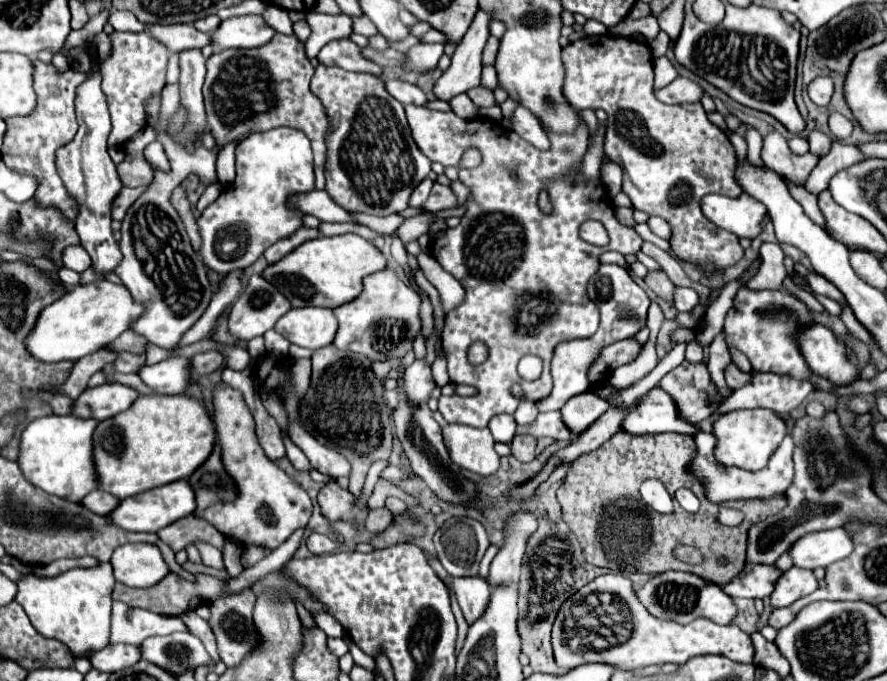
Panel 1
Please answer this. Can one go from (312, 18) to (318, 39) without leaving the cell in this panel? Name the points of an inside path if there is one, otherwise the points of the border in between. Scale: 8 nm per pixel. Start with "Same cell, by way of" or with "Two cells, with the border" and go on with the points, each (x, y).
Same cell, by way of (320, 29)

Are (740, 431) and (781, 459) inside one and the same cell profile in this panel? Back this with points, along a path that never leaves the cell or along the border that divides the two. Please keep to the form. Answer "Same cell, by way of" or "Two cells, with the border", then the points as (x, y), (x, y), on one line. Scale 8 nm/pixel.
Two cells, with the border (749, 471), (755, 472), (756, 470), (764, 469), (775, 449), (777, 449), (780, 442), (788, 434)

